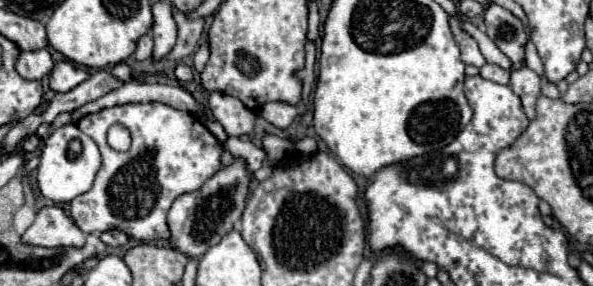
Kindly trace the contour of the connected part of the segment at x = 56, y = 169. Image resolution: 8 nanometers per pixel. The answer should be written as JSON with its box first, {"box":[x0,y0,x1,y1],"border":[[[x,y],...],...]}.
{"box":[37,123,101,203],"border":[[[73,123],[59,127],[51,137],[45,139],[41,165],[37,169],[39,191],[43,193],[43,197],[55,203],[69,203],[91,189],[99,167],[101,167],[101,153],[97,143]]]}

